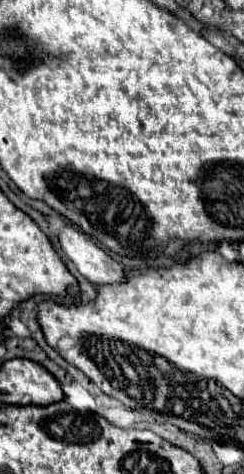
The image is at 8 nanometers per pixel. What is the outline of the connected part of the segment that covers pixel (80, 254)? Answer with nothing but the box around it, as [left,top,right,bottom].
[59,226,125,286]

